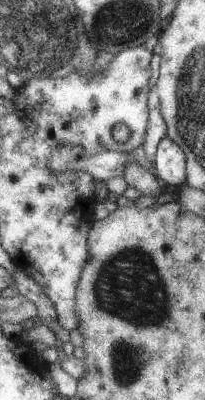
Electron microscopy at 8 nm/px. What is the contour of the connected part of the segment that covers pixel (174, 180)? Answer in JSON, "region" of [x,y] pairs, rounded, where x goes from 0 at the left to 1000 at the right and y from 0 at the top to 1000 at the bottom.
{"region":[[[805,338],[776,358],[751,435],[810,455],[810,470],[863,475],[907,463],[907,390],[893,373]]]}

